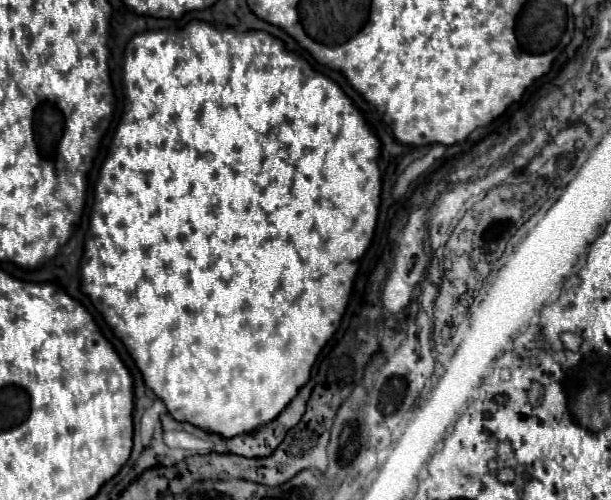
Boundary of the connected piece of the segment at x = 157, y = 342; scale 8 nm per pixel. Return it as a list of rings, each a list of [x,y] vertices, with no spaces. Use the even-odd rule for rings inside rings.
[[[190,21],[186,29],[178,33],[150,31],[136,35],[130,41],[124,59],[124,93],[118,89],[114,93],[114,115],[92,161],[103,165],[95,189],[95,203],[98,204],[94,204],[90,221],[94,233],[92,239],[96,243],[86,243],[82,259],[82,291],[94,301],[96,311],[136,361],[144,385],[166,405],[176,421],[192,423],[202,431],[218,433],[228,439],[254,433],[268,425],[298,395],[300,387],[310,377],[310,369],[320,349],[342,321],[354,275],[374,235],[380,205],[378,153],[378,139],[370,133],[360,111],[344,91],[322,73],[316,73],[300,55],[288,53],[278,39],[264,31],[220,31],[204,21]],[[308,125],[310,163],[296,163],[302,159],[302,153],[298,151],[304,147]]]

